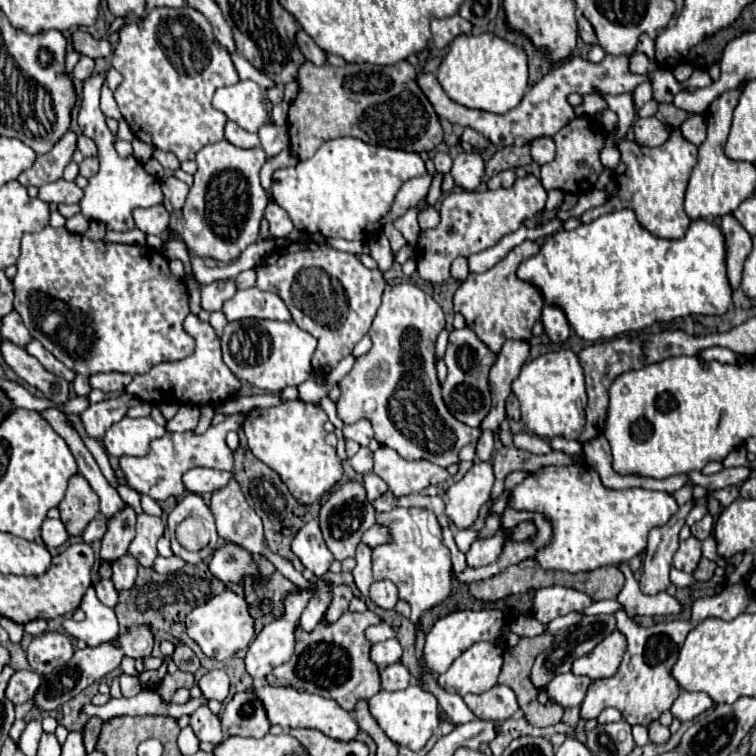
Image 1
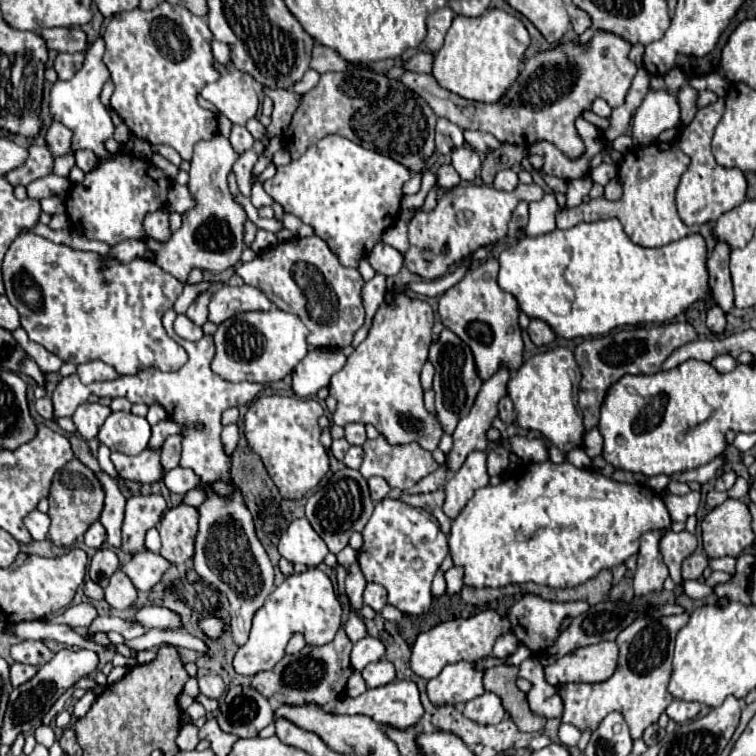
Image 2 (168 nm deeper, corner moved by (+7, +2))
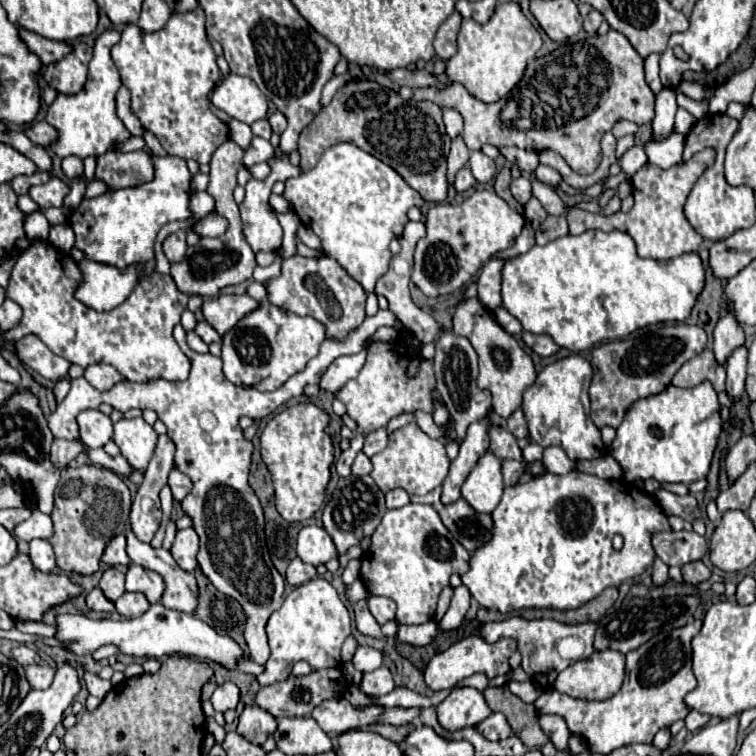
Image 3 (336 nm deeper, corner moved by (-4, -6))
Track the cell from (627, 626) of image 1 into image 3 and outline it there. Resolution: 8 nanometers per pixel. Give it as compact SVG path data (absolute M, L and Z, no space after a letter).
M694 620L670 634L656 634L652 640L640 648L626 654L626 678L618 694L606 700L580 700L556 690L544 692L534 706L542 714L560 714L570 732L584 738L590 752L608 754L624 744L640 742L652 744L654 734L660 728L668 728L676 720L684 720L688 708L684 696L696 688L696 678L692 674L692 650L690 640L700 632L702 620Z

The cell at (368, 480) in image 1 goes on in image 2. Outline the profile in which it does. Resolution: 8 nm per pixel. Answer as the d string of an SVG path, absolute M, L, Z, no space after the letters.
M369 478L369 490L371 490L373 502L381 502L391 494L391 486L387 484L385 478Z

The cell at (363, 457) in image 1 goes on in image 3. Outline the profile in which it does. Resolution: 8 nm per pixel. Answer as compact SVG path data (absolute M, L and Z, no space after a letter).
M360 452L360 454L356 456L356 460L354 460L352 474L354 474L354 476L366 476L366 474L370 474L370 472L372 472L372 462L370 462L370 458L368 458L364 452Z

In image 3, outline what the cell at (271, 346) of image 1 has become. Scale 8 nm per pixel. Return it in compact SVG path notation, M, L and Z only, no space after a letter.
M268 302L244 316L232 330L222 336L224 376L236 386L254 386L260 392L280 388L290 376L302 372L316 356L324 340L324 326L310 316L284 312Z

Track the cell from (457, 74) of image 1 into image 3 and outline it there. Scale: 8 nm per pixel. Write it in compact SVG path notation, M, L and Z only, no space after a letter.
M514 2L500 4L486 24L462 20L458 34L458 52L446 62L446 76L450 82L462 84L480 102L498 102L520 82L528 60L536 56L540 46L542 36L522 14L520 6Z

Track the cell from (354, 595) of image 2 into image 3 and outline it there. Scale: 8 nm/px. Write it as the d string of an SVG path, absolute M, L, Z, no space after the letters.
M362 598L354 604L354 618L356 618L356 626L362 634L366 636L374 636L374 638L382 638L380 634L380 624L374 620L374 616L368 610L368 598Z

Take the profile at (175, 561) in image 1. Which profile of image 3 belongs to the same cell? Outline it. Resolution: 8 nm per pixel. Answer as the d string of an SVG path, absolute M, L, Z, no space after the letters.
M132 564L126 572L126 590L128 592L142 592L152 604L160 602L164 594L164 578L158 572L152 572L144 566Z

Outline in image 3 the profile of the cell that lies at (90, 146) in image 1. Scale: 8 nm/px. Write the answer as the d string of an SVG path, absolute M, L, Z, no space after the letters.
M36 122L32 124L28 130L24 130L24 134L34 142L34 144L40 144L44 148L52 148L52 144L58 142L58 132L56 128L52 128L48 122Z

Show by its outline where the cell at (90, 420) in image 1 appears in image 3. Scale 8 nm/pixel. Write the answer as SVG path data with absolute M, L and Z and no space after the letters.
M84 410L78 416L80 438L88 448L102 448L112 438L112 420L100 410Z

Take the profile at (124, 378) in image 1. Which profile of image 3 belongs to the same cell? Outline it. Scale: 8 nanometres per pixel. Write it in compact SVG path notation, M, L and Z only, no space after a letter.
M92 364L86 368L86 374L84 378L100 392L106 392L110 390L114 384L118 384L122 380L120 372L108 364Z

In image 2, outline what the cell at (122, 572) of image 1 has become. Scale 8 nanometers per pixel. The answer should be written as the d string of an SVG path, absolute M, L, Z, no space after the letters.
M117 570L111 576L109 586L105 588L105 600L109 602L111 608L125 610L137 600L137 588L133 588L133 582L129 580L129 576L125 576L121 570Z

